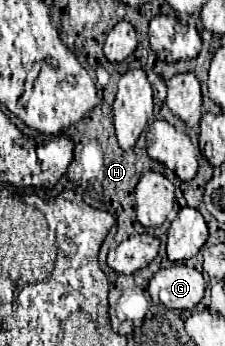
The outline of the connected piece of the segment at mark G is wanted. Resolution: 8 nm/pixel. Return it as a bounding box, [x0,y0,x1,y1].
[149,264,205,310]

